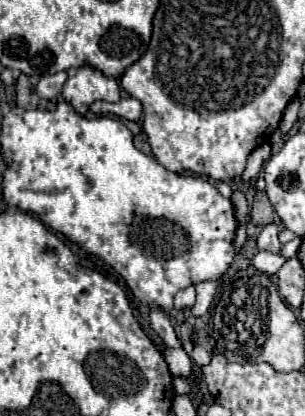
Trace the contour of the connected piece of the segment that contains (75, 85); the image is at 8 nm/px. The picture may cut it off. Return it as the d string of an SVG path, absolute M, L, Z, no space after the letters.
M81 66L69 74L67 82L63 84L63 98L79 114L85 114L89 110L89 104L95 100L117 102L121 98L119 82L111 76L105 76L93 66Z

